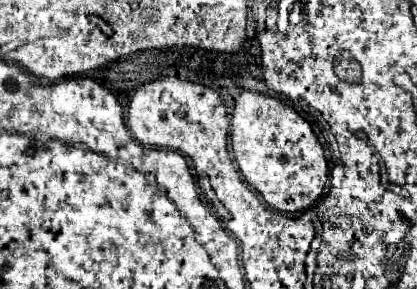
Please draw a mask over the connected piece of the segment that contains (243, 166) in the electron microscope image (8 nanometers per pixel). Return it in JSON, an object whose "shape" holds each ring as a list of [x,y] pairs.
{"shape":[[[242,91],[234,103],[230,125],[234,159],[246,183],[250,183],[272,209],[296,213],[312,207],[320,199],[328,179],[324,149],[310,123],[290,105],[258,91]]]}

